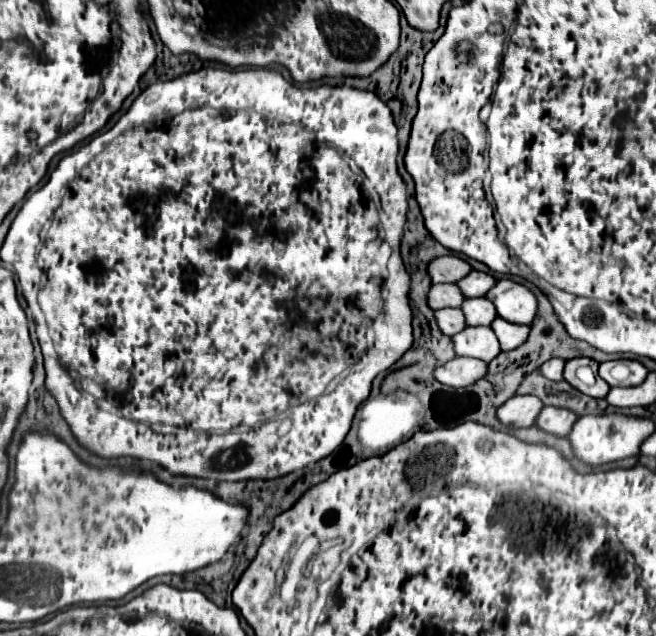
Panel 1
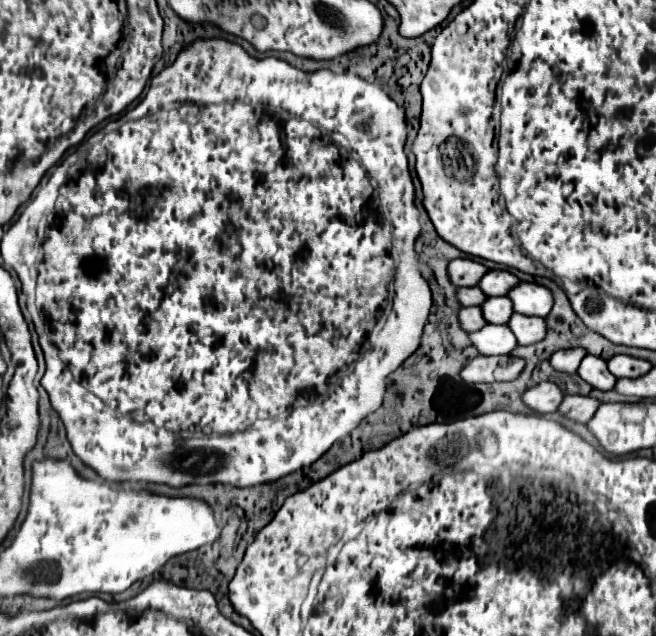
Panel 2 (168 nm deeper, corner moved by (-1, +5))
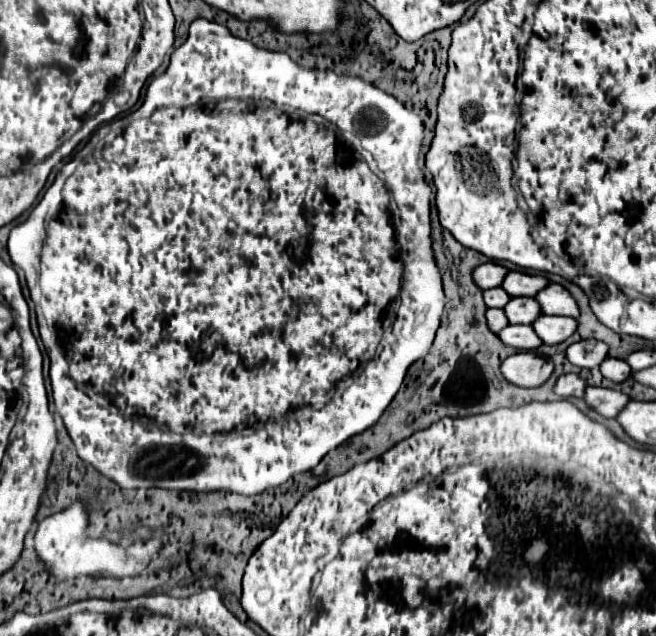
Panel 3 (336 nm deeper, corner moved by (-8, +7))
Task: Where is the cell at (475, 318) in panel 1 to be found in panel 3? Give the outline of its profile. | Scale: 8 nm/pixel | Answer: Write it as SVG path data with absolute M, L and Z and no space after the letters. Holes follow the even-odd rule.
M511 298L505 314L511 324L531 324L541 316L541 306L535 298Z

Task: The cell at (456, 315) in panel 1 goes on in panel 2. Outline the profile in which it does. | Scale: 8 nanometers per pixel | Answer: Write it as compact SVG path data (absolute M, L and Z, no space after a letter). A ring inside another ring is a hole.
M460 308L458 320L460 320L462 330L466 330L466 332L480 330L486 324L486 320L482 320L482 316L480 316L480 308Z

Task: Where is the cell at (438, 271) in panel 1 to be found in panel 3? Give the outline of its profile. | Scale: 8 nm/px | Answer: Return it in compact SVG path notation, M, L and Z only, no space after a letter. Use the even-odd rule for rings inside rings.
M487 262L487 264L481 264L475 268L473 272L473 280L475 284L481 288L481 290L489 290L489 288L497 288L503 284L505 276L507 276L507 268L501 266L501 264L495 264L495 262Z

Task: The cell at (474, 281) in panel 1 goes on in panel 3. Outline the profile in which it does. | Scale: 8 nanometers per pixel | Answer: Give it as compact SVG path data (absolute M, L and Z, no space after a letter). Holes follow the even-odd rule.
M509 272L505 282L503 282L503 290L509 296L513 296L513 298L515 296L535 296L547 284L549 284L549 280L545 276L531 276L531 274L523 274L523 272Z

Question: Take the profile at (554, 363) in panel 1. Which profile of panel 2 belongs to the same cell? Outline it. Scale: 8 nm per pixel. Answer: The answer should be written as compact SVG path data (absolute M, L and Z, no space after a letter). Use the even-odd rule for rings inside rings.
M580 348L560 350L560 352L554 352L554 354L552 354L550 364L552 364L552 368L556 368L556 370L560 370L560 372L572 374L572 372L576 372L582 356L584 356L584 350L580 350Z

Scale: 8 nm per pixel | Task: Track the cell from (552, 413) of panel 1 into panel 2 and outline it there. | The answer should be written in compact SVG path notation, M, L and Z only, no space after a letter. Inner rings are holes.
M564 396L564 400L558 406L558 412L562 416L566 416L568 420L574 422L582 422L586 424L590 420L590 416L594 416L596 408L600 406L600 402L596 398L586 398L586 396Z

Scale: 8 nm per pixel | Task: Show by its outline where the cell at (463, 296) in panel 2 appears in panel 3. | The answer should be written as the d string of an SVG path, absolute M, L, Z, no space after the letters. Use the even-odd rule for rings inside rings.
M491 288L491 290L483 292L483 298L489 308L503 308L511 300L511 296L503 288Z

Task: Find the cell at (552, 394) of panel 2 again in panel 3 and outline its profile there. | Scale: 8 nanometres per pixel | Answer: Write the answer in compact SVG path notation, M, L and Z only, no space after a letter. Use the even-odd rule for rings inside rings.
M563 374L559 380L557 380L557 386L555 386L555 392L561 396L561 398L569 398L569 396L577 396L577 398L583 398L585 396L585 380L579 376L579 374Z

